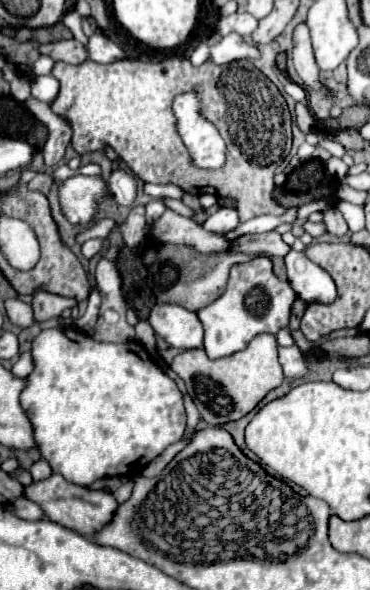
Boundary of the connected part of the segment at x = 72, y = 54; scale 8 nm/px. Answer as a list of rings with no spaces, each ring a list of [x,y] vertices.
[[[59,40],[59,42],[49,42],[49,44],[39,44],[39,54],[51,56],[55,62],[67,62],[67,64],[79,64],[85,62],[87,50],[81,42],[77,40]]]

